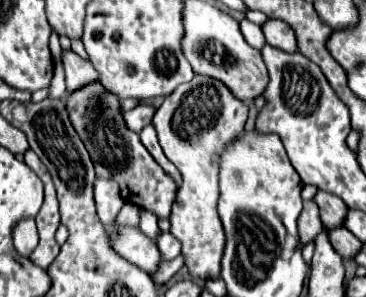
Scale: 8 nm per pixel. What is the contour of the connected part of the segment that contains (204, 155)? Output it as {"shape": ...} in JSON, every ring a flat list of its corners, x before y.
{"shape":[[196,75,164,99,152,125,158,133,164,155,176,165,182,183,170,213,170,233,182,243,184,265,194,279,218,279,220,257,224,253,224,229,216,211,218,201,218,159,224,145,232,143,248,117,248,105,238,101,228,87,210,77]]}

